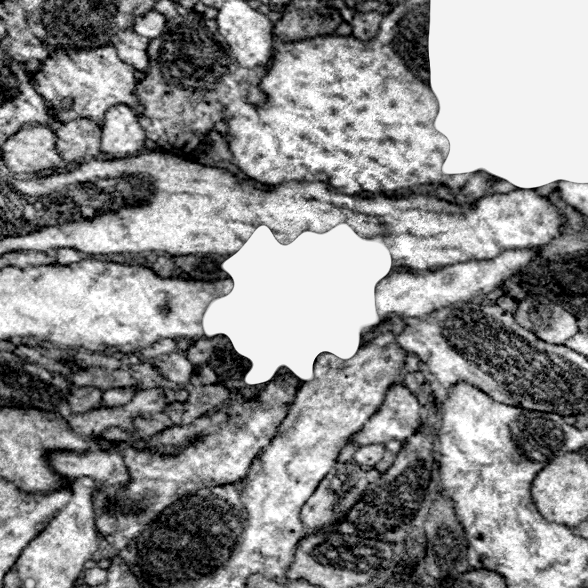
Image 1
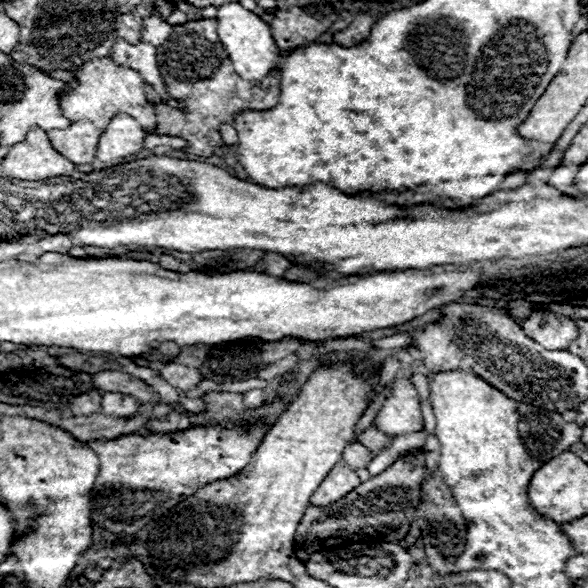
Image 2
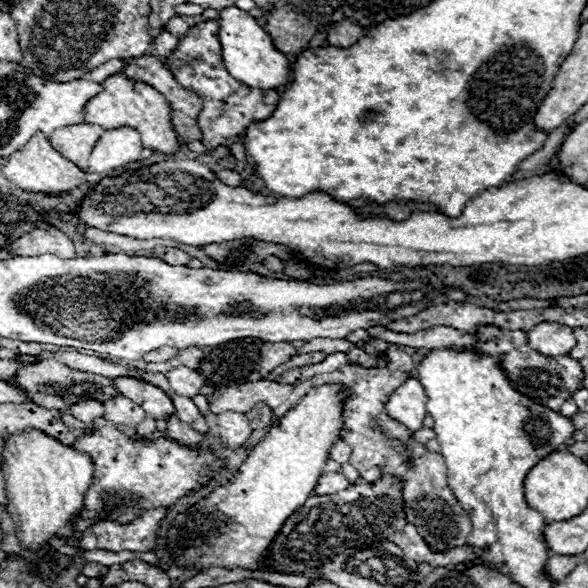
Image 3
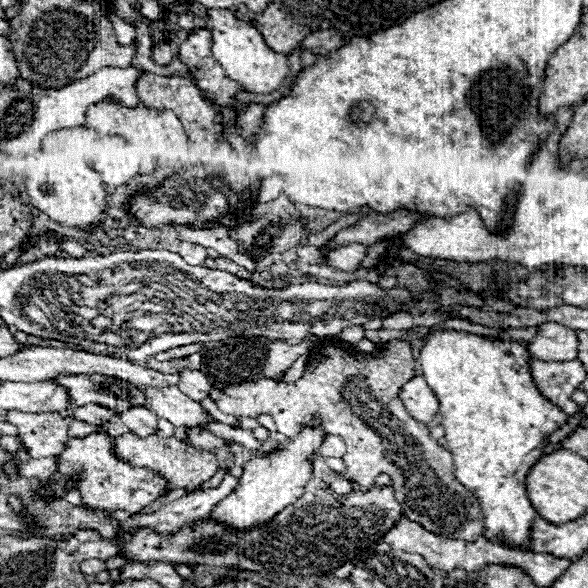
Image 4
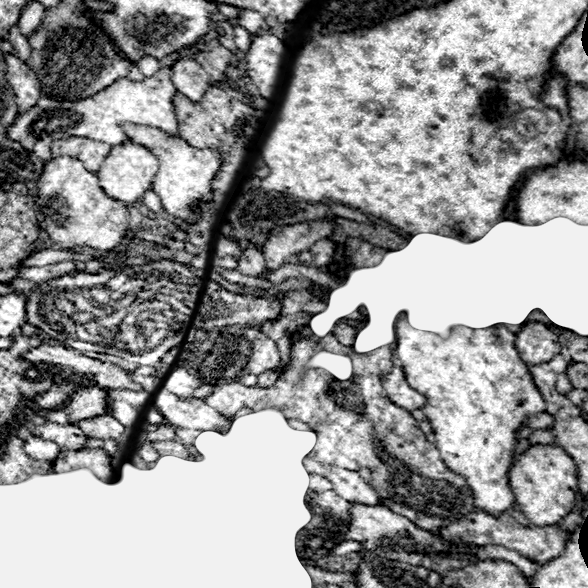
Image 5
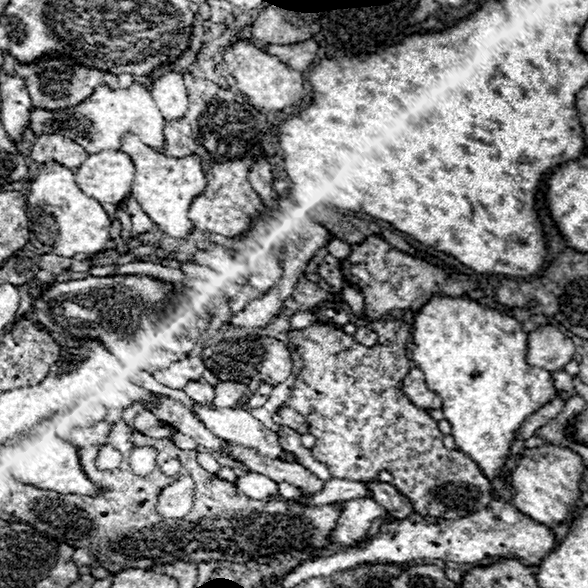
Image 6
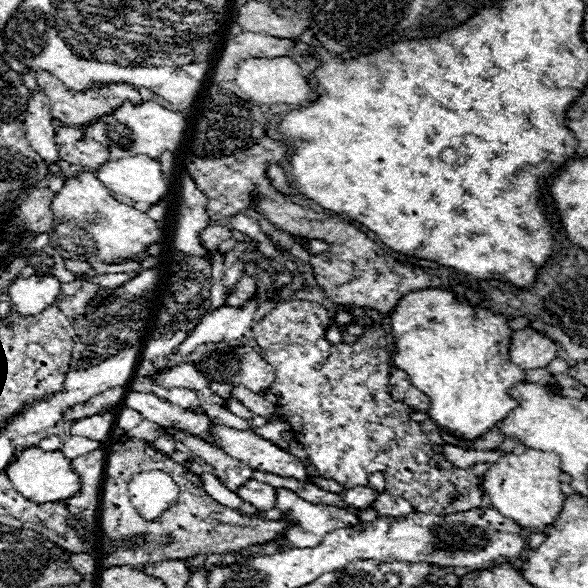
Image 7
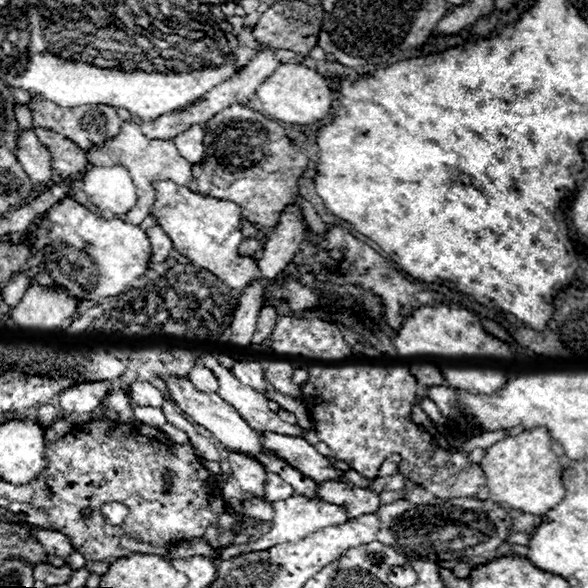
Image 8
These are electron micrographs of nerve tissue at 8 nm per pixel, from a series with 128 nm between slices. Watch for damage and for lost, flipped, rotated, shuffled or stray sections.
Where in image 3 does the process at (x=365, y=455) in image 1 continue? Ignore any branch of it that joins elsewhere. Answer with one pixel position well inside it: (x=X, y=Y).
(x=341, y=452)

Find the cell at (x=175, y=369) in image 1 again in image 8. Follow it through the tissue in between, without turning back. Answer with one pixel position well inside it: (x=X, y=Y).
(x=205, y=380)

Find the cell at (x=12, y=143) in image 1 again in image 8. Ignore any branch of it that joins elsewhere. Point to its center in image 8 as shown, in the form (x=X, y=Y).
(x=107, y=256)

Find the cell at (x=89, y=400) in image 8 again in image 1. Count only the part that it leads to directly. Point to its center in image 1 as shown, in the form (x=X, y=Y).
(x=81, y=401)

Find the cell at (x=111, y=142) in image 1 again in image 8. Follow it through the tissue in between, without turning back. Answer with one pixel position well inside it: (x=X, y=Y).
(x=112, y=189)

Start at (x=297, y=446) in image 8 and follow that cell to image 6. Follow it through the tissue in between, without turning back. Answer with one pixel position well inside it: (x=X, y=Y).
(x=239, y=426)

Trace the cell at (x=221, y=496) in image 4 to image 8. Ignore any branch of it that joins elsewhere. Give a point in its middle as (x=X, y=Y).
(x=276, y=490)

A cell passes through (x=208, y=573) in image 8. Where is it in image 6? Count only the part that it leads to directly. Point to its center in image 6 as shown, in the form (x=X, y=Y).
(x=187, y=573)

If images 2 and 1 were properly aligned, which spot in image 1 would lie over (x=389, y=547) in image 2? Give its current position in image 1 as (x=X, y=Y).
(x=389, y=547)

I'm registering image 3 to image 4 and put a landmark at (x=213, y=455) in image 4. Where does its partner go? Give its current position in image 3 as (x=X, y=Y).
(x=206, y=455)

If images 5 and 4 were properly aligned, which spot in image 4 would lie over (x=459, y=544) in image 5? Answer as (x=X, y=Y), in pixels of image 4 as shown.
(x=471, y=547)

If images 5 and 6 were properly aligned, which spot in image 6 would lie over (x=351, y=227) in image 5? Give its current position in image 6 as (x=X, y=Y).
(x=376, y=232)

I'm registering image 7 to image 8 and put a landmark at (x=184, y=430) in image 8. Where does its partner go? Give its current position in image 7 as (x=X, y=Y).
(x=170, y=444)

